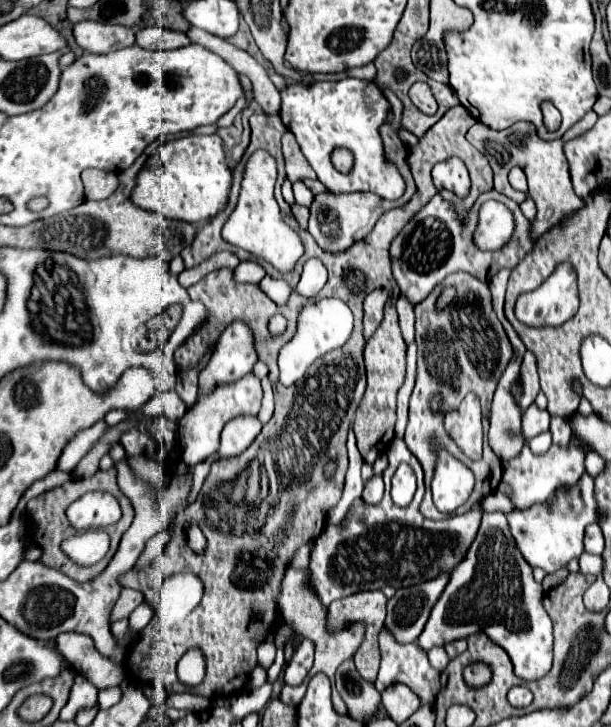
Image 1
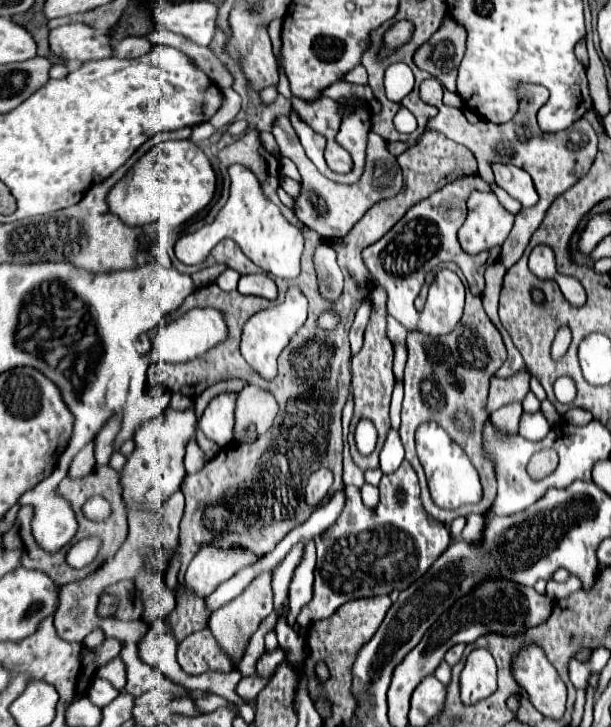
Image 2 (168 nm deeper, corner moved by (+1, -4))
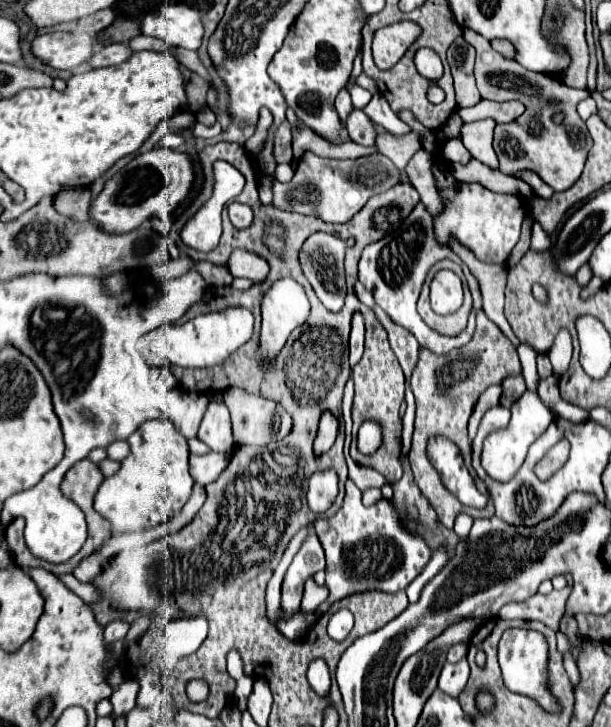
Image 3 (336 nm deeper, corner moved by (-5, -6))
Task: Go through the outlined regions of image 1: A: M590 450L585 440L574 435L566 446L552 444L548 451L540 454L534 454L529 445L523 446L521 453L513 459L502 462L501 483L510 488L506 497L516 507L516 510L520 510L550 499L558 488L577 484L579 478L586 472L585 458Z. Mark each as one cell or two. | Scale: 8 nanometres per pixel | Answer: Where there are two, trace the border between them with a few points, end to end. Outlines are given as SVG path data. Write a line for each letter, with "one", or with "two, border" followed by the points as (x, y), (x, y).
A: one

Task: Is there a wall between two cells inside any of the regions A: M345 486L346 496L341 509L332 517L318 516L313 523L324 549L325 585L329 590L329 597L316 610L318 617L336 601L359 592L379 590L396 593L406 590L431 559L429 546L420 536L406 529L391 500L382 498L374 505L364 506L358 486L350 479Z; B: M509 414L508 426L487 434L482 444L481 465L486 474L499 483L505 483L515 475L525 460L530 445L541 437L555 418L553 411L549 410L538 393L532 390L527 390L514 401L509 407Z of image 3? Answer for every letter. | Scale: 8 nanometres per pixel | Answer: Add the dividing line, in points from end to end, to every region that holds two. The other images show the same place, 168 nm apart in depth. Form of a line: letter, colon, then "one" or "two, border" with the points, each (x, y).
A: one
B: one

